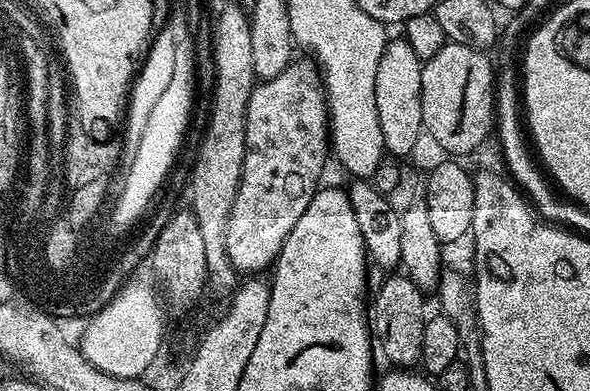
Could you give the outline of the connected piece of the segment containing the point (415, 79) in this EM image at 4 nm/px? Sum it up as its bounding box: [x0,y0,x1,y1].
[376,38,423,155]

